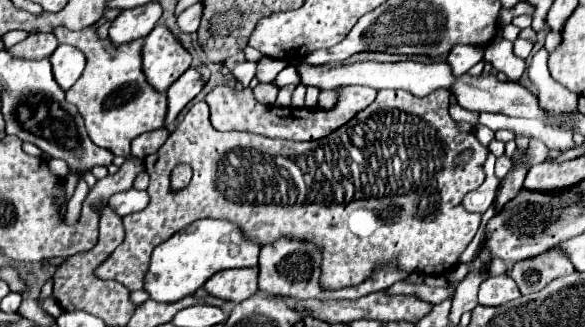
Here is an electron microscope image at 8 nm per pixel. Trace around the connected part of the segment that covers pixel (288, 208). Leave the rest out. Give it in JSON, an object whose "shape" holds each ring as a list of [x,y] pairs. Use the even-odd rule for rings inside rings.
{"shape":[[[381,89],[377,91],[375,101],[343,127],[325,139],[307,143],[279,141],[237,131],[221,133],[211,125],[209,117],[209,105],[205,101],[195,103],[179,127],[169,135],[165,145],[155,155],[145,157],[145,171],[151,177],[147,187],[149,205],[139,213],[123,217],[125,241],[95,269],[99,279],[115,279],[129,291],[141,289],[147,259],[155,245],[167,241],[189,223],[205,217],[235,223],[243,229],[247,239],[261,247],[283,237],[313,241],[321,249],[323,257],[319,285],[329,291],[355,287],[371,279],[377,265],[391,261],[397,261],[399,271],[443,275],[457,265],[461,253],[481,227],[483,215],[467,213],[461,207],[461,199],[467,191],[473,191],[483,183],[487,149],[473,133],[461,131],[449,117],[447,89],[433,91],[423,99],[417,99],[407,91]],[[463,149],[473,149],[471,161],[459,169],[451,169],[453,157]],[[181,163],[193,169],[193,179],[185,189],[173,191],[171,171]]]}

